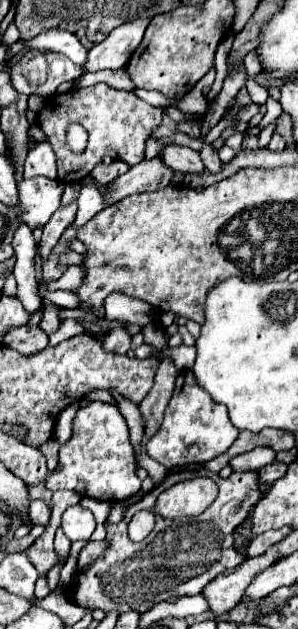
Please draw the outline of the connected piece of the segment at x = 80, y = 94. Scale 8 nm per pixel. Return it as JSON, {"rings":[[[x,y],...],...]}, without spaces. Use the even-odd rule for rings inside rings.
{"rings":[[[99,82],[89,88],[75,88],[65,94],[53,94],[53,98],[47,98],[43,110],[37,114],[37,124],[47,134],[47,140],[53,144],[59,168],[57,178],[65,182],[71,174],[77,174],[79,180],[83,180],[105,156],[111,156],[113,160],[123,160],[131,166],[141,162],[145,154],[145,142],[159,128],[163,116],[163,108],[149,106],[131,92],[115,90]],[[73,122],[81,124],[89,134],[87,148],[81,154],[73,152],[67,142],[67,128]]]}

